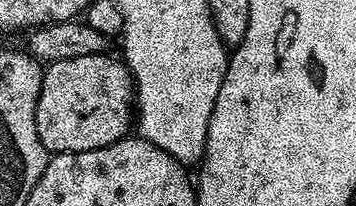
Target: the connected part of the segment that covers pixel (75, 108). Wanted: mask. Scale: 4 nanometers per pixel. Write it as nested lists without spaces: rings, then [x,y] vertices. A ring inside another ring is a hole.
[[[107,53],[90,56],[74,56],[70,60],[58,60],[43,67],[44,79],[40,85],[40,95],[36,105],[36,127],[38,140],[46,147],[49,155],[77,154],[106,148],[129,133],[133,121],[134,83],[132,72],[116,58],[108,58]]]

